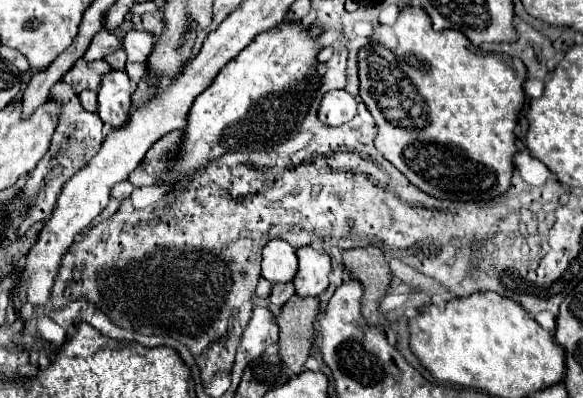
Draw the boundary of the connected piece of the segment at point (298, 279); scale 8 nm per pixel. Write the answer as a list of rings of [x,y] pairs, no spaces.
[[[317,247],[297,249],[299,269],[293,277],[295,295],[299,297],[319,297],[329,285],[331,257]]]

